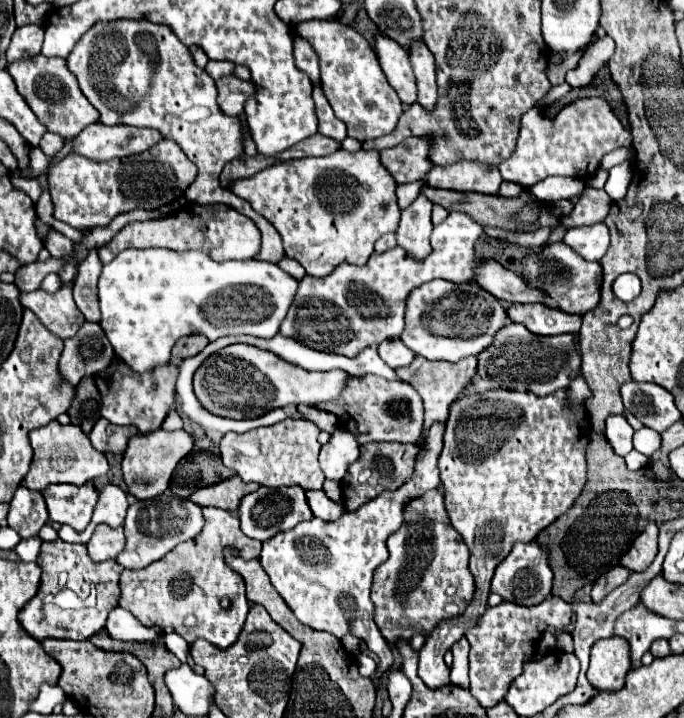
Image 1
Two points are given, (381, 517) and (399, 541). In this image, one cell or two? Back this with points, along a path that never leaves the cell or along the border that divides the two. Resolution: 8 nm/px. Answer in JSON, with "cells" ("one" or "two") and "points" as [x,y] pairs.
{"cells":"two","points":[[383,564],[389,556],[386,540],[390,537],[390,534],[396,532],[402,525],[406,504]]}

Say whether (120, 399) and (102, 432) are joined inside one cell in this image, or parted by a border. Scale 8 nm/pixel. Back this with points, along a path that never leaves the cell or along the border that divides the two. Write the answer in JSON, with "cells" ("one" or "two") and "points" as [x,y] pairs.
{"cells":"two","points":[[101,417],[106,418],[106,420],[108,420],[108,422],[111,422],[112,424],[135,426],[139,430],[139,433]]}

